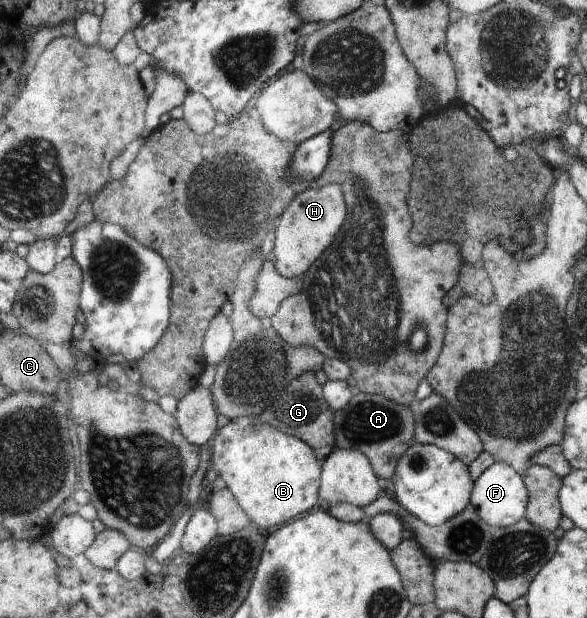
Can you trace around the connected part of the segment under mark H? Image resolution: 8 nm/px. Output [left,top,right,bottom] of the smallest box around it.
[274,184,347,278]

